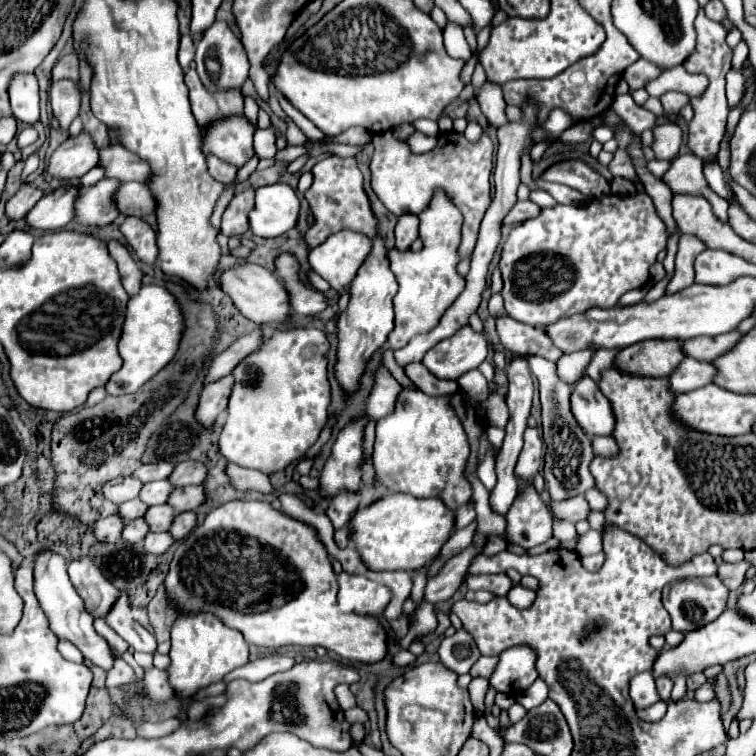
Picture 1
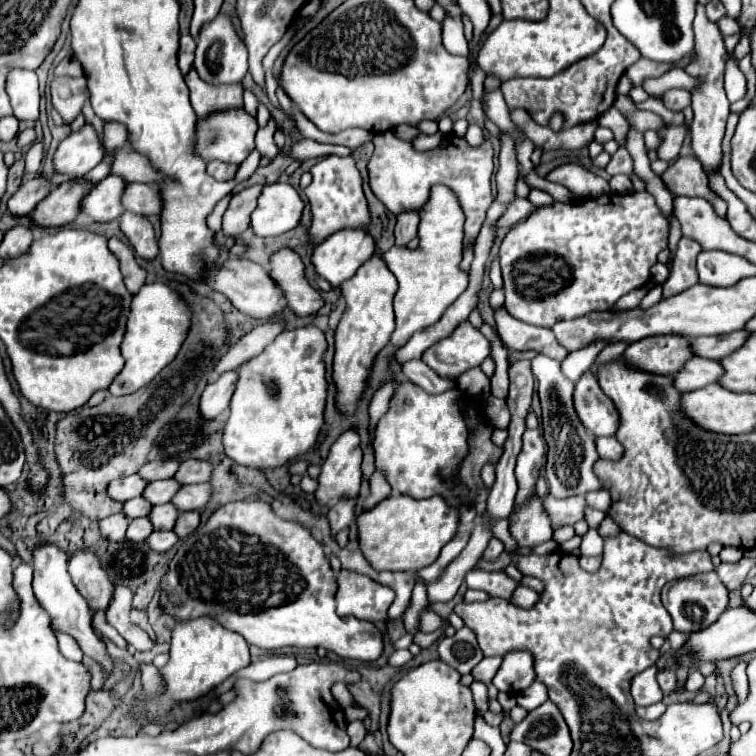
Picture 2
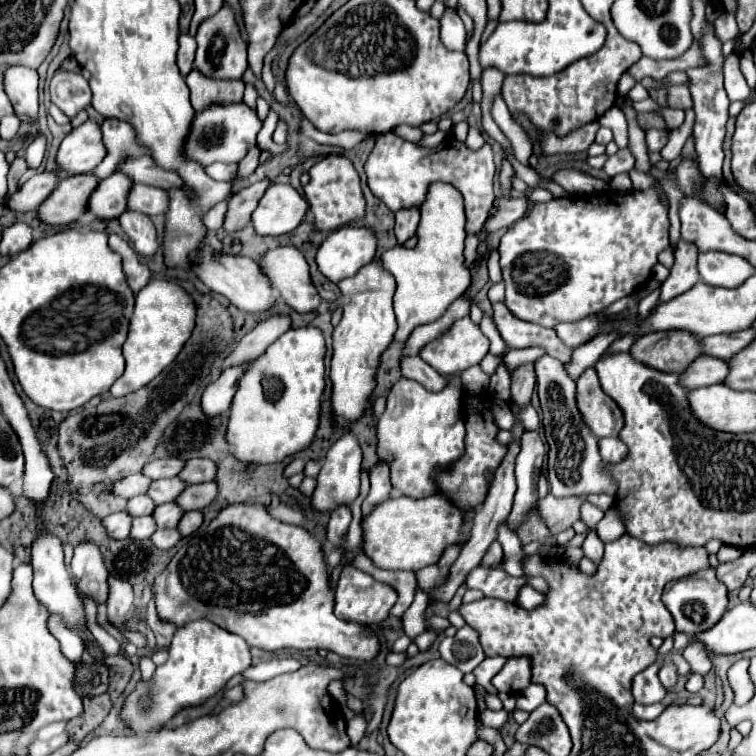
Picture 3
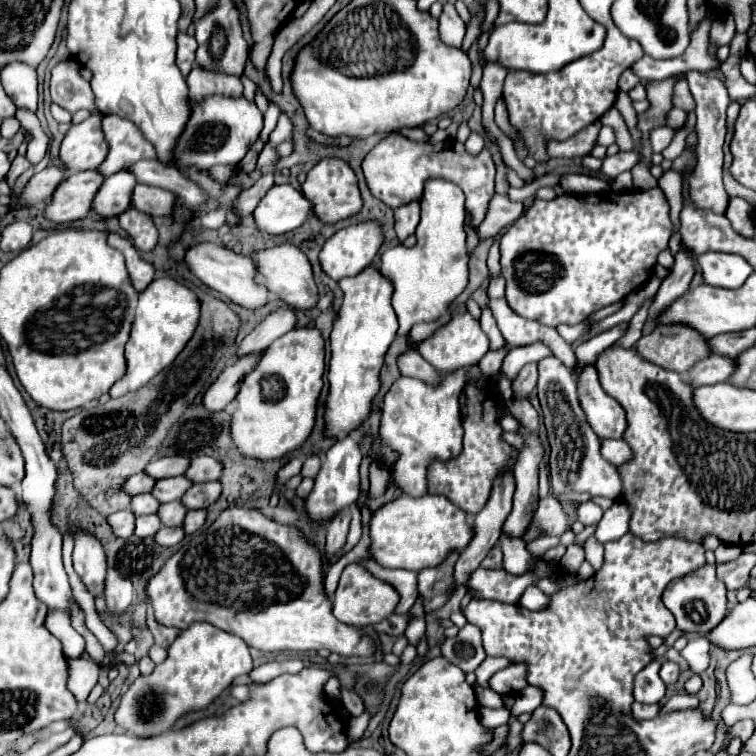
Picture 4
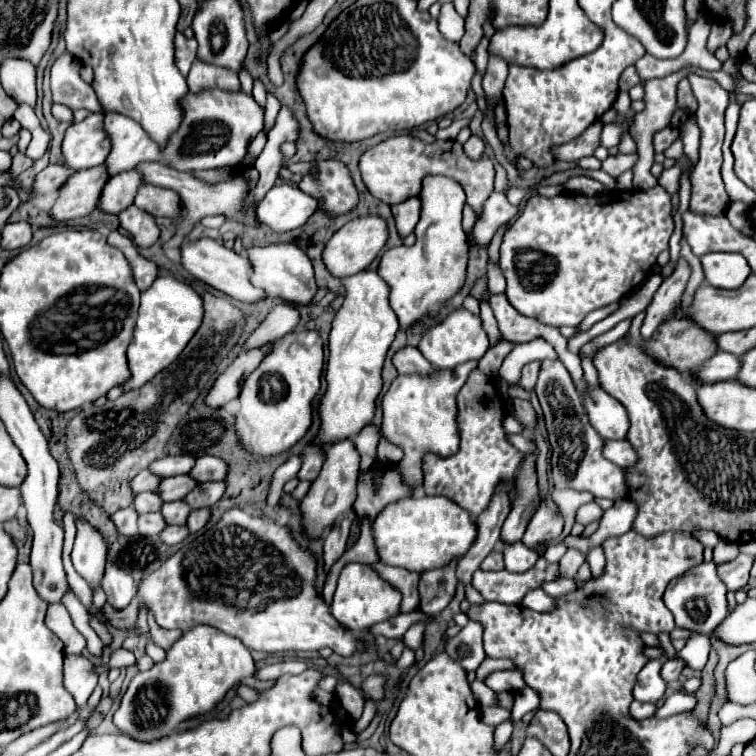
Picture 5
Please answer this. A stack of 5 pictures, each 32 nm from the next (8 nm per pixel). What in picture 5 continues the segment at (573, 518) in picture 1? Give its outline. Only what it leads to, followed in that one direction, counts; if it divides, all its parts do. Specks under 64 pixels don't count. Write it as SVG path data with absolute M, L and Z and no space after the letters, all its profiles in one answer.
M546 498L540 502L540 508L532 516L522 542L528 548L536 548L536 544L542 540L558 538L562 530L564 530L564 518L560 514L560 508L552 498Z

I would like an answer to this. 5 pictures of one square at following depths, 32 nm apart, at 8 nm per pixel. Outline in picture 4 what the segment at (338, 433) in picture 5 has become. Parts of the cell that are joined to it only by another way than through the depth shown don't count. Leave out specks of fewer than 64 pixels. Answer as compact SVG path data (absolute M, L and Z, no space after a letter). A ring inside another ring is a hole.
M366 266L354 278L344 278L338 282L344 292L344 302L334 322L330 336L332 358L328 368L330 394L326 400L326 428L330 436L346 436L356 426L368 418L372 410L372 398L380 388L380 368L384 354L392 340L396 338L398 322L392 308L392 282L384 278L380 268ZM310 456L310 458L304 462L302 476L306 476L306 478L314 478L314 476L318 474L318 470L320 470L320 458L314 458L314 456Z

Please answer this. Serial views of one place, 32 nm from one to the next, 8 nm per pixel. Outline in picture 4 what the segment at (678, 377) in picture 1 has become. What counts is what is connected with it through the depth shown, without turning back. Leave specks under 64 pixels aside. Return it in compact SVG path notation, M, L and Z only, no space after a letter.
M708 356L706 360L696 362L688 370L686 382L692 388L706 386L706 384L726 382L728 374L732 374L732 368L734 368L734 360L732 358L726 358L726 356Z

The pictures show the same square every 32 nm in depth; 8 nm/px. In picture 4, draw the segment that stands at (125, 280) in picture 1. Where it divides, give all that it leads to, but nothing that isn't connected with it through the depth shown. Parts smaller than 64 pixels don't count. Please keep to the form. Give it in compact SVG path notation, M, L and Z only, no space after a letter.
M108 234L108 244L124 254L130 282L132 282L132 286L136 288L136 292L142 292L142 290L152 282L152 278L154 278L154 268L140 258L138 250L130 244L130 240L126 240L126 238L118 236L118 234Z

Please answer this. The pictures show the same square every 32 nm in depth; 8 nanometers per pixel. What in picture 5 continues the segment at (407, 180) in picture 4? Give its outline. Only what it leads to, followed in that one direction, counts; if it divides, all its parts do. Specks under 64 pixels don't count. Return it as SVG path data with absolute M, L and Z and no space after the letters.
M408 134L390 136L362 154L360 172L370 194L388 206L396 206L408 198L420 196L422 180L428 174L440 174L456 180L464 188L466 204L476 212L476 218L480 218L484 202L494 192L494 164L488 154L484 152L482 158L472 160L456 140L436 140L434 144L424 144Z

